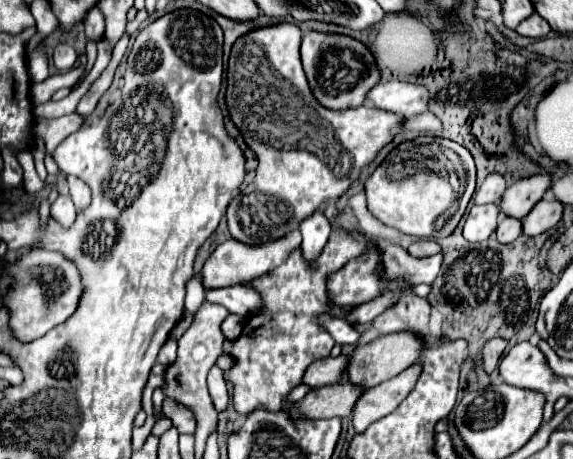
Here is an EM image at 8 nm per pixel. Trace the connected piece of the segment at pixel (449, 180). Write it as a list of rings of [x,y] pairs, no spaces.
[[[419,137],[393,149],[365,183],[367,209],[385,225],[421,239],[439,239],[455,231],[473,193],[475,161],[463,145],[441,137]]]

